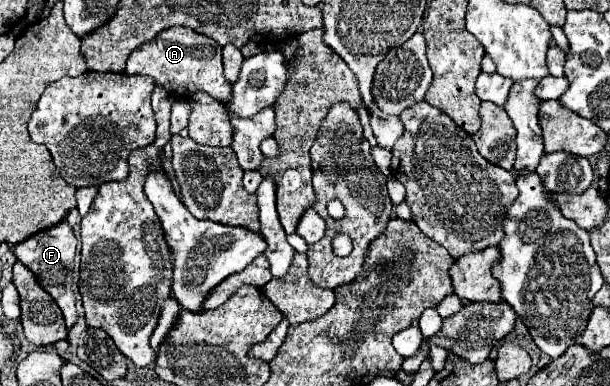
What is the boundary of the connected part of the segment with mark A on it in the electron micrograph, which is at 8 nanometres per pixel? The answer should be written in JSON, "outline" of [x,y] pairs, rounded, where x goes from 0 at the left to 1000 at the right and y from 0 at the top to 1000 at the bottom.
{"outline":[[[284,67],[257,88],[254,104],[221,124],[208,155],[208,192],[234,192],[251,202],[251,212],[270,228],[280,249],[293,259],[316,254],[320,238],[336,238],[366,269],[379,249],[379,218],[366,197],[366,161],[362,161],[362,119],[333,88],[323,88],[303,67]]]}

